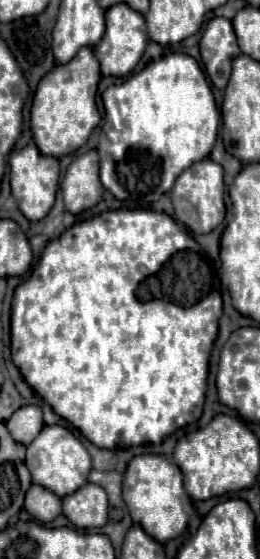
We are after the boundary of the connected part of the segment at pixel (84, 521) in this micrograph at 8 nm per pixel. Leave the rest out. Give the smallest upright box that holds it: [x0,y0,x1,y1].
[63,484,107,528]

